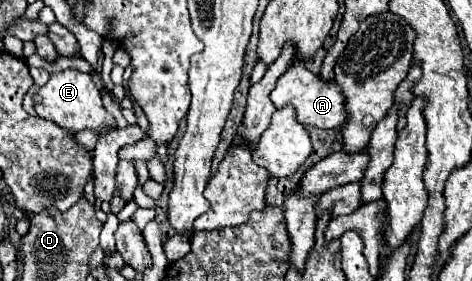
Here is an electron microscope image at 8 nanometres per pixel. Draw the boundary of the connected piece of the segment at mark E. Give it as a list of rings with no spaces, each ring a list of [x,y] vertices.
[[[73,68],[55,72],[55,74],[51,74],[49,82],[37,90],[37,96],[41,96],[41,102],[35,102],[37,116],[51,120],[69,132],[79,132],[85,128],[99,130],[105,124],[115,124],[113,116],[107,114],[103,108],[101,94],[99,94],[95,82],[91,80],[91,74],[85,74],[85,72],[79,72]]]

